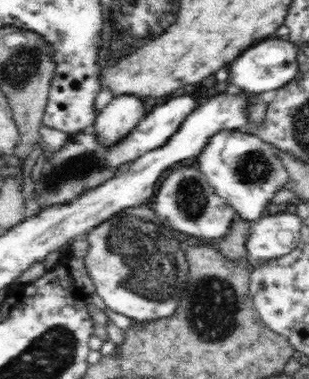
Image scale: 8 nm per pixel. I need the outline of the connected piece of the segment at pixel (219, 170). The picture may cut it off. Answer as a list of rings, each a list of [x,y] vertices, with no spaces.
[[[242,129],[212,135],[195,159],[214,192],[226,200],[242,219],[251,223],[268,216],[272,199],[289,181],[288,170],[276,154],[275,147]]]

